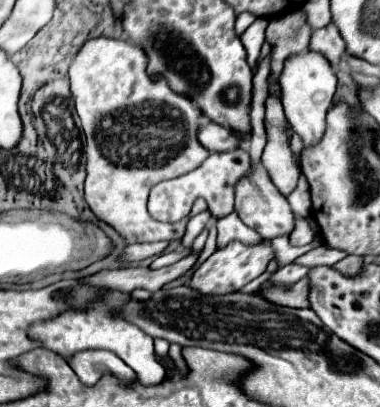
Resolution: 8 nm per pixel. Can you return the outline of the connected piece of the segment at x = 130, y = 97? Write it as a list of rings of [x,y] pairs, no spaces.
[[[91,37],[83,43],[83,47],[79,49],[79,53],[75,55],[71,67],[69,67],[69,77],[71,77],[71,95],[75,99],[75,111],[77,115],[81,117],[81,123],[83,123],[83,133],[87,137],[87,143],[85,143],[85,169],[87,169],[87,177],[85,177],[85,201],[89,205],[89,209],[97,215],[97,219],[105,221],[107,225],[111,225],[123,239],[127,245],[131,243],[153,243],[153,241],[169,241],[169,239],[181,239],[183,233],[185,233],[185,225],[189,221],[189,217],[181,219],[179,223],[159,223],[155,221],[149,211],[147,211],[147,197],[149,197],[149,189],[153,185],[157,185],[159,181],[163,179],[175,179],[179,175],[185,175],[193,169],[197,169],[209,155],[207,149],[203,149],[203,145],[197,141],[197,127],[199,127],[199,117],[201,117],[201,111],[191,105],[191,101],[175,91],[171,91],[171,87],[165,83],[165,81],[151,81],[151,77],[147,75],[147,55],[145,51],[139,47],[139,45],[133,45],[125,39],[111,39],[111,37]]]

